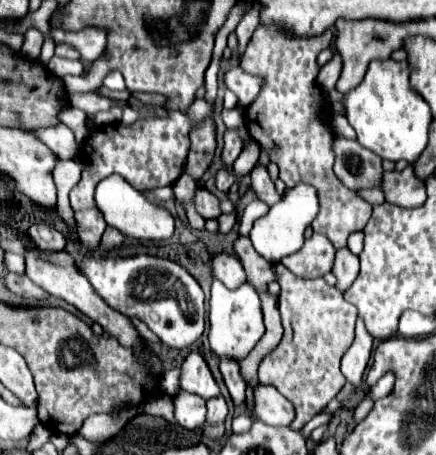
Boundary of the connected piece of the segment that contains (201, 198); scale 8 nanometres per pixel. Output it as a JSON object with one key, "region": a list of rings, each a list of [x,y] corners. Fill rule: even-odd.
{"region":[[[196,192],[194,194],[194,206],[196,206],[196,212],[204,218],[204,220],[210,220],[210,218],[218,218],[222,212],[218,208],[218,198],[212,196],[210,192]]]}

